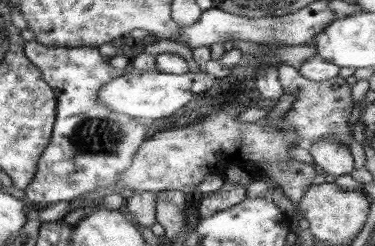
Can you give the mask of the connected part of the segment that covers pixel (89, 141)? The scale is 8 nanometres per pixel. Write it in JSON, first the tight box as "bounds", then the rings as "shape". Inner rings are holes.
{"bounds":[21,40,148,212],"shape":[[[31,40],[28,41],[28,56],[32,56],[32,64],[40,64],[40,68],[44,68],[47,83],[56,88],[56,96],[60,96],[60,120],[55,120],[50,144],[40,157],[36,176],[24,190],[26,195],[21,200],[26,212],[31,210],[32,202],[34,206],[40,204],[43,209],[55,202],[70,201],[77,196],[113,186],[132,165],[148,132],[148,126],[143,122],[126,114],[116,114],[98,104],[96,97],[101,88],[124,75],[127,70],[112,67],[100,54],[98,47],[68,48]]]}

